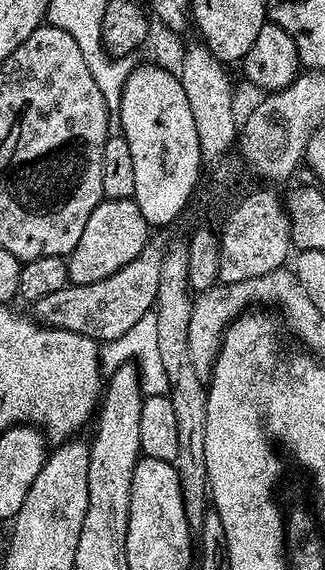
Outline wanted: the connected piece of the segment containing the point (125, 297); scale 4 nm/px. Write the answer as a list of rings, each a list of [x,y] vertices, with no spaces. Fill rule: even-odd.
[[[150,242],[138,258],[126,262],[122,270],[114,270],[114,274],[110,274],[110,278],[102,278],[102,282],[72,284],[54,294],[33,300],[30,304],[31,319],[45,328],[70,330],[97,342],[120,339],[143,314],[153,309],[164,253],[163,247]]]

